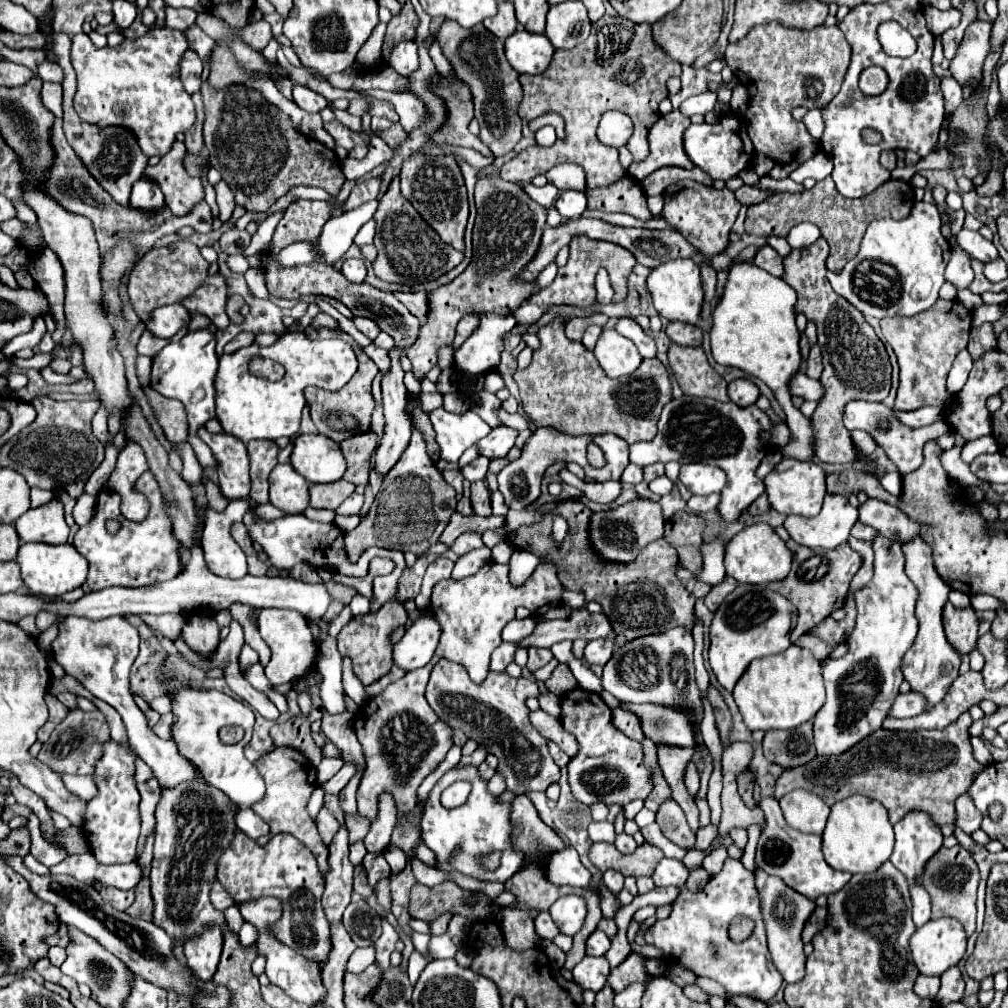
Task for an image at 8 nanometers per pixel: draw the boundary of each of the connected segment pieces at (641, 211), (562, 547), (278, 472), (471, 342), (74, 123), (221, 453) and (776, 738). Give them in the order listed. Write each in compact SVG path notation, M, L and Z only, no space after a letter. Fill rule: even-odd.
M623 176L619 182L603 188L585 190L585 194L589 200L589 208L593 210L623 212L641 220L651 218L651 212L647 208L647 196L641 184L631 176Z
M557 500L553 504L543 506L541 510L551 510L551 512L539 524L521 526L513 534L509 534L509 542L513 542L515 548L525 548L537 556L551 558L559 568L561 584L567 590L583 592L587 600L599 602L615 634L621 634L627 640L635 640L647 634L667 632L675 626L687 626L687 630L691 630L695 596L689 594L681 584L681 580L675 576L677 554L675 554L675 548L665 542L665 538L659 538L649 546L645 546L643 552L637 556L637 560L631 564L607 564L607 562L601 562L591 550L591 544L587 538L591 510L587 506L575 500ZM555 514L565 516L565 520L569 522L567 538L559 546L551 542L551 534L549 534L551 520Z
M277 464L269 476L269 502L287 514L301 514L309 506L309 482L291 464Z
M481 314L479 318L481 324L455 354L457 368L471 374L487 374L499 366L503 352L503 334L517 324L513 316Z
M53 34L53 52L59 56L59 66L65 72L65 80L63 80L63 132L67 136L67 142L71 144L71 148L75 148L75 154L79 156L79 160L83 160L83 166L87 166L87 170L91 172L91 176L111 194L111 198L119 204L119 206L127 206L129 204L129 194L131 194L131 186L141 178L145 166L147 166L147 156L143 156L141 148L137 146L135 136L119 126L109 126L109 128L97 128L95 124L83 122L75 108L73 107L73 98L77 90L77 78L69 60L69 48L71 48L71 38L67 34Z
M201 428L199 438L211 448L217 460L219 488L225 498L237 500L249 494L249 458L245 444L229 434L211 434Z
M811 720L793 730L771 730L763 738L763 750L769 762L783 768L795 768L815 758Z

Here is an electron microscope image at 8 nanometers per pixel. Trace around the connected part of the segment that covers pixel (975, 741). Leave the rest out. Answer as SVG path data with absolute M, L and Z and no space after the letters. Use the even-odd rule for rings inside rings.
M971 738L971 744L973 744L975 758L977 758L977 760L979 760L983 766L993 764L993 756L991 756L991 752L987 750L987 746L983 744L983 740L981 740L981 738Z

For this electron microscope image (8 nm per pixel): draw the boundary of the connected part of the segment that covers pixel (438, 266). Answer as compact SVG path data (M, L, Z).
M399 176L391 180L389 190L379 198L379 208L373 218L377 222L375 248L379 252L377 260L373 262L373 270L385 282L423 284L447 274L463 260L463 254L457 252L453 246L443 244L439 234L435 234L435 230L403 198L399 190Z

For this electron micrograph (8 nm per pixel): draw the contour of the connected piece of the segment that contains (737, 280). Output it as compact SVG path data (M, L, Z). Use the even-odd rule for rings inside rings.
M737 264L729 270L729 278L725 284L725 292L715 306L713 312L713 328L711 328L711 354L717 364L733 366L749 376L765 382L777 402L781 404L787 426L791 430L791 440L783 448L785 458L811 460L813 456L813 430L809 418L805 418L799 408L791 402L789 382L795 372L801 368L801 352L799 352L799 330L795 324L795 290L783 282L781 278L771 276L769 272L757 268L755 264Z

